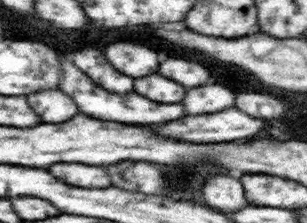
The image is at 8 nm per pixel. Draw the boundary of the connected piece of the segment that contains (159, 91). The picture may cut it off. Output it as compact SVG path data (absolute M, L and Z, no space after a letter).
M150 75L138 79L138 93L162 103L182 103L188 95L188 89L164 75Z

